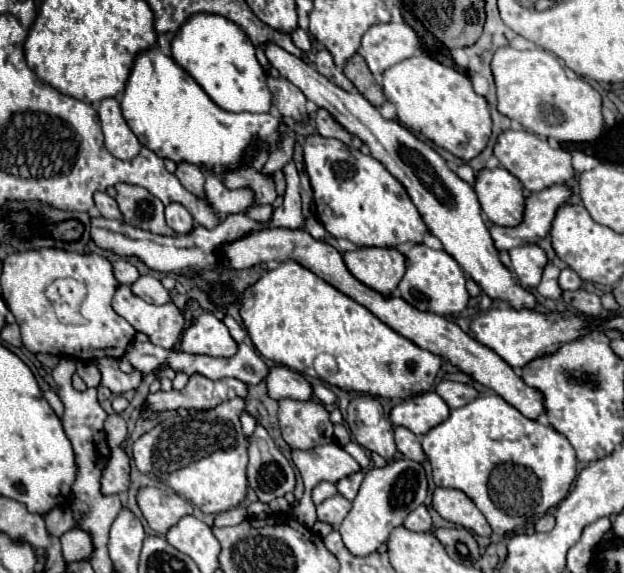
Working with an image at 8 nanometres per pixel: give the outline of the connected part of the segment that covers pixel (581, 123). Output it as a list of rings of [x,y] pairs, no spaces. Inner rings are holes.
[[[522,35],[519,36],[520,44],[514,44],[514,49],[500,47],[492,59],[492,73],[494,73],[494,81],[496,81],[496,95],[498,95],[498,111],[511,120],[510,129],[512,131],[520,131],[520,129],[530,131],[538,139],[541,139],[539,135],[552,137],[546,139],[552,149],[563,149],[560,144],[562,141],[564,143],[592,143],[592,141],[596,141],[604,131],[600,93],[584,81],[586,77],[576,75],[558,55],[548,53],[542,47],[533,45],[532,41],[524,39]],[[548,107],[552,109],[552,113],[546,113]]]

